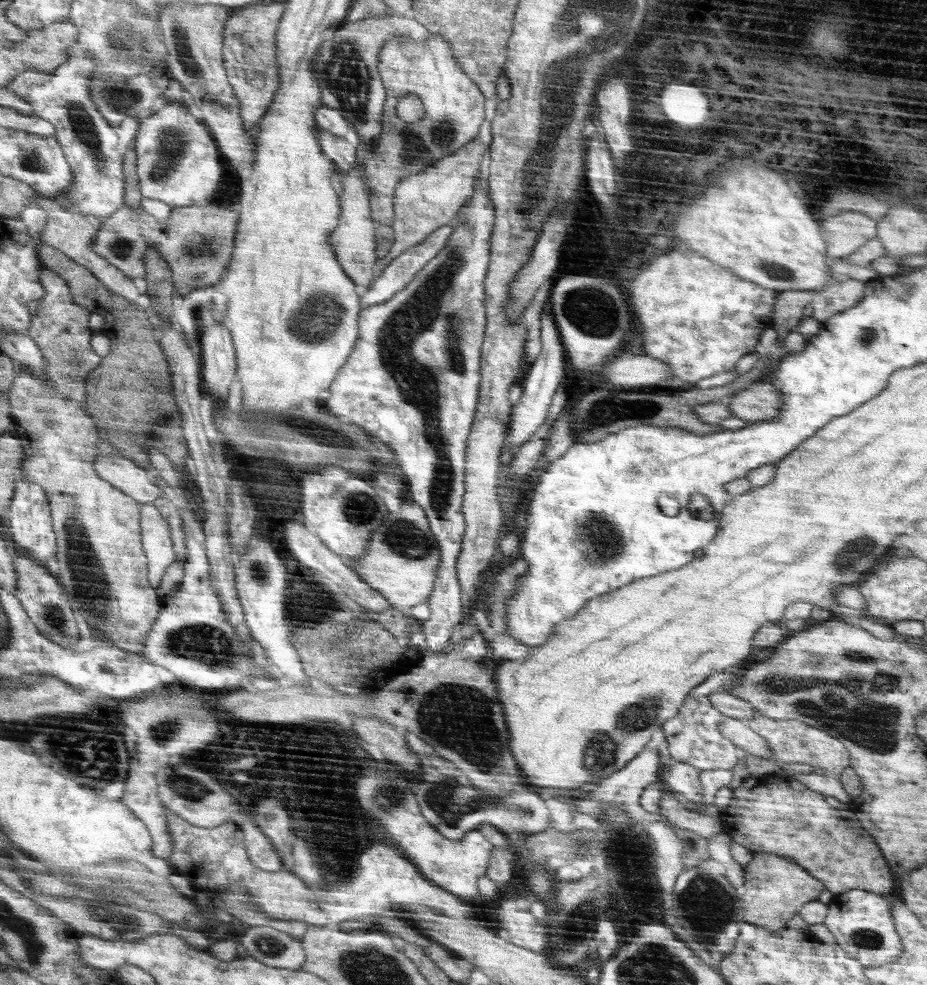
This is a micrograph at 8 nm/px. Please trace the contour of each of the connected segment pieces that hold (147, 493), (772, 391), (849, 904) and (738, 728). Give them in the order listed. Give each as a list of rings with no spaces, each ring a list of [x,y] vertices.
[[[118,454],[99,457],[96,460],[96,471],[100,473],[100,476],[108,479],[108,482],[120,487],[120,490],[142,504],[154,504],[156,499],[165,496],[164,491],[156,485],[153,473],[140,467],[126,456]]]
[[[760,380],[724,402],[730,416],[760,423],[760,420],[772,420],[778,415],[780,399],[782,394],[771,382]]]
[[[855,889],[836,894],[828,902],[828,914],[824,920],[826,928],[834,934],[837,946],[842,947],[856,962],[869,966],[880,966],[894,962],[903,954],[903,940],[895,929],[892,902],[900,900],[893,894],[875,894]]]
[[[727,717],[719,726],[719,731],[743,753],[764,759],[770,758],[771,750],[767,740],[764,740],[760,733],[754,732],[747,721]]]

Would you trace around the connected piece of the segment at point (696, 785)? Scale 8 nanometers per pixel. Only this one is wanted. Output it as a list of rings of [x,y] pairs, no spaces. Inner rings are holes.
[[[675,761],[668,766],[662,766],[658,778],[666,786],[670,786],[670,790],[679,792],[682,798],[697,802],[703,798],[700,773],[701,770],[691,764]]]

